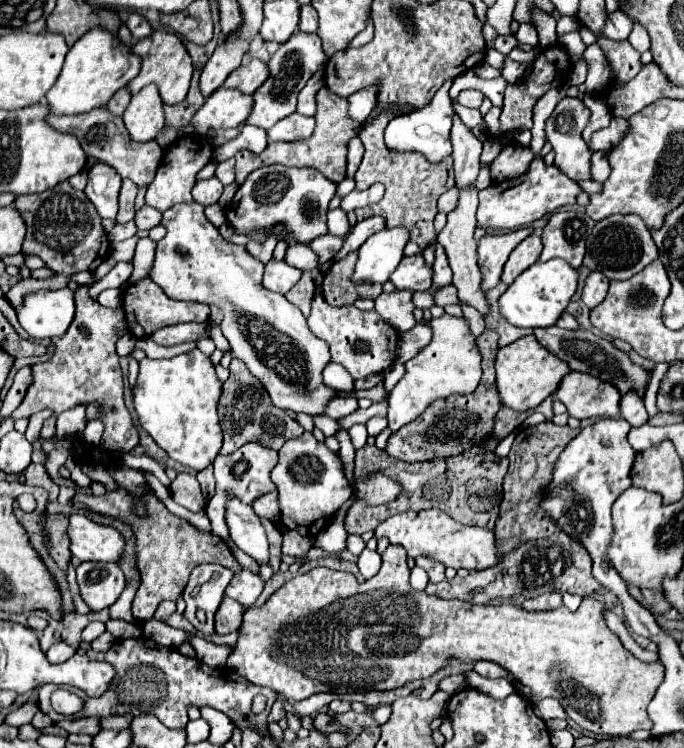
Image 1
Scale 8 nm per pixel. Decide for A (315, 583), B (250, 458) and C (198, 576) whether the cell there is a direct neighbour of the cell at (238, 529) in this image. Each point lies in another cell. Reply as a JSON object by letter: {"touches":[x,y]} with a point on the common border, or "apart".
{"A":"apart","B":{"touches":[226,511]},"C":"apart"}

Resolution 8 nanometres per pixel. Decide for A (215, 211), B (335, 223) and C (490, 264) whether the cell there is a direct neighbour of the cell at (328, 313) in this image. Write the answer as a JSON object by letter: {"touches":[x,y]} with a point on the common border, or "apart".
{"A":"apart","B":"apart","C":"apart"}

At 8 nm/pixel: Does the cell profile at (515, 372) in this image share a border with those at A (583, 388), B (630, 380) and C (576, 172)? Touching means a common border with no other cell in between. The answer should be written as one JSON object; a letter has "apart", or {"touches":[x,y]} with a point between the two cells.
{"A":{"touches":[559,381]},"B":{"touches":[550,351]},"C":"apart"}

